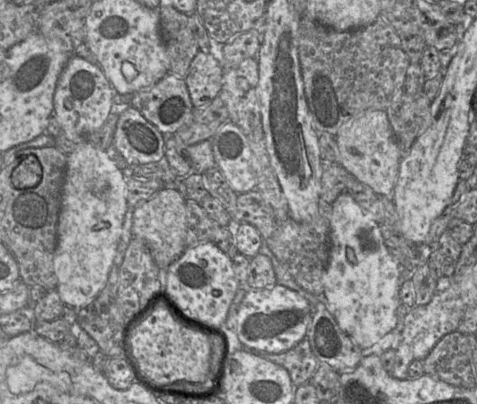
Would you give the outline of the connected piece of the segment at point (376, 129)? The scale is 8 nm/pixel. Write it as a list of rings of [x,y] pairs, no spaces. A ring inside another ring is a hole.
[[[371,109],[345,123],[335,135],[339,164],[352,177],[377,195],[392,197],[397,180],[401,152],[394,137],[386,111]]]

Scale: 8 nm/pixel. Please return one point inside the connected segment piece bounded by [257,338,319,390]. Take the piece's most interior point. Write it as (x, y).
(300, 362)

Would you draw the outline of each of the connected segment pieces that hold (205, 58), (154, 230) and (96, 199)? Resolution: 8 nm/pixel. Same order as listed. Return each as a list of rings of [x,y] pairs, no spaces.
[[[199,52],[193,58],[184,79],[194,107],[210,104],[220,93],[223,66],[209,52]]]
[[[164,185],[154,196],[134,209],[133,237],[143,241],[161,270],[166,270],[184,252],[187,235],[186,199],[174,187]]]
[[[86,140],[68,154],[57,226],[57,247],[53,260],[57,277],[56,290],[64,305],[74,309],[86,307],[105,287],[114,264],[127,209],[127,178],[116,166],[108,151]]]

